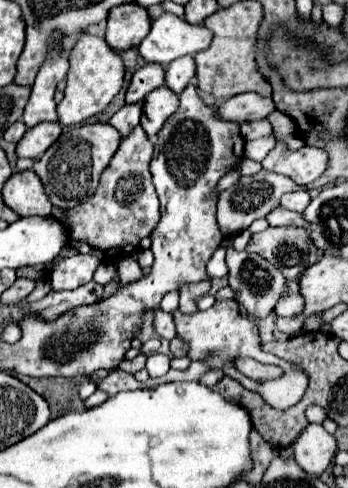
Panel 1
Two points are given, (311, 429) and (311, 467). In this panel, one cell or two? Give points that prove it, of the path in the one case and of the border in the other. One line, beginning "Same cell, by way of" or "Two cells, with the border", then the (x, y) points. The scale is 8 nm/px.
Same cell, by way of (315, 450)

